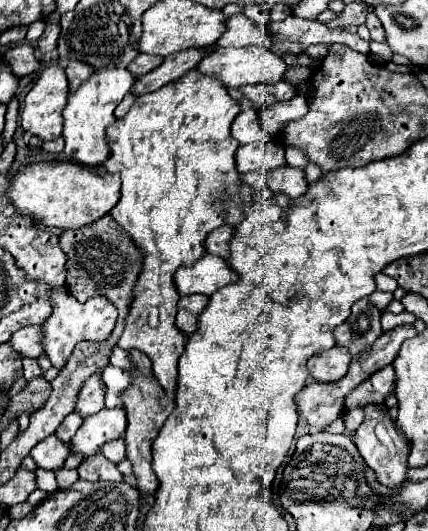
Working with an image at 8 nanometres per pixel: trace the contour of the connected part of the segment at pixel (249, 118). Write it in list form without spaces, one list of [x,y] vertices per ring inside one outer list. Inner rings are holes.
[[[253,108],[243,110],[231,126],[231,134],[233,138],[239,140],[239,144],[251,144],[251,142],[269,142],[269,134],[263,130],[263,126],[259,126],[259,118],[257,112]]]

